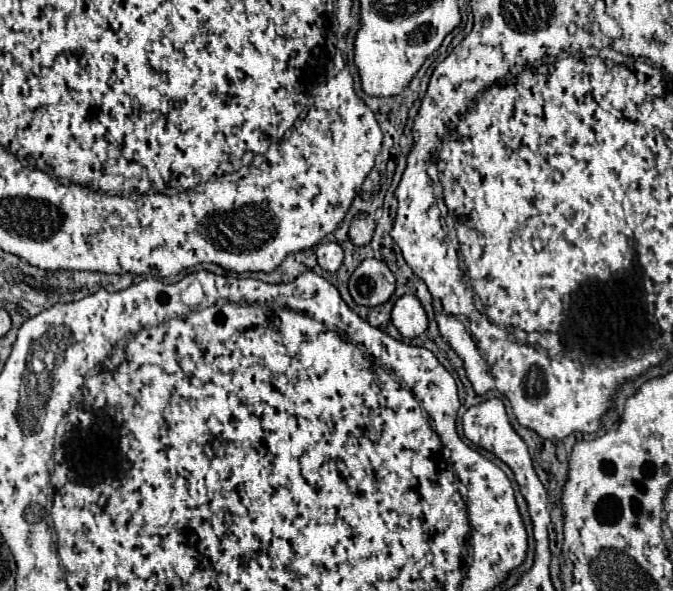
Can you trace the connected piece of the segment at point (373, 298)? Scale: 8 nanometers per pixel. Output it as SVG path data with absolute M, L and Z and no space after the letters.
M365 259L349 279L349 293L357 305L377 307L389 301L395 291L395 277L383 261Z

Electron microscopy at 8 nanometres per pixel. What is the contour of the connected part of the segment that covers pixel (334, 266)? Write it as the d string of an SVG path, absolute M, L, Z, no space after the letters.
M321 243L317 247L317 263L325 271L337 271L343 261L343 249L337 243Z

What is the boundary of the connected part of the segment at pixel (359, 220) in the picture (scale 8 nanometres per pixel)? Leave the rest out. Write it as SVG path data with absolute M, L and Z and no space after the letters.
M359 213L353 217L351 227L349 227L349 239L355 247L363 247L371 241L375 229L375 221L367 213Z

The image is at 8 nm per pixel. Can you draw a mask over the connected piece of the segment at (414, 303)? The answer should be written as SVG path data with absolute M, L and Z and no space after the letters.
M403 295L395 301L391 311L391 323L403 337L419 337L427 331L427 315L413 295Z

